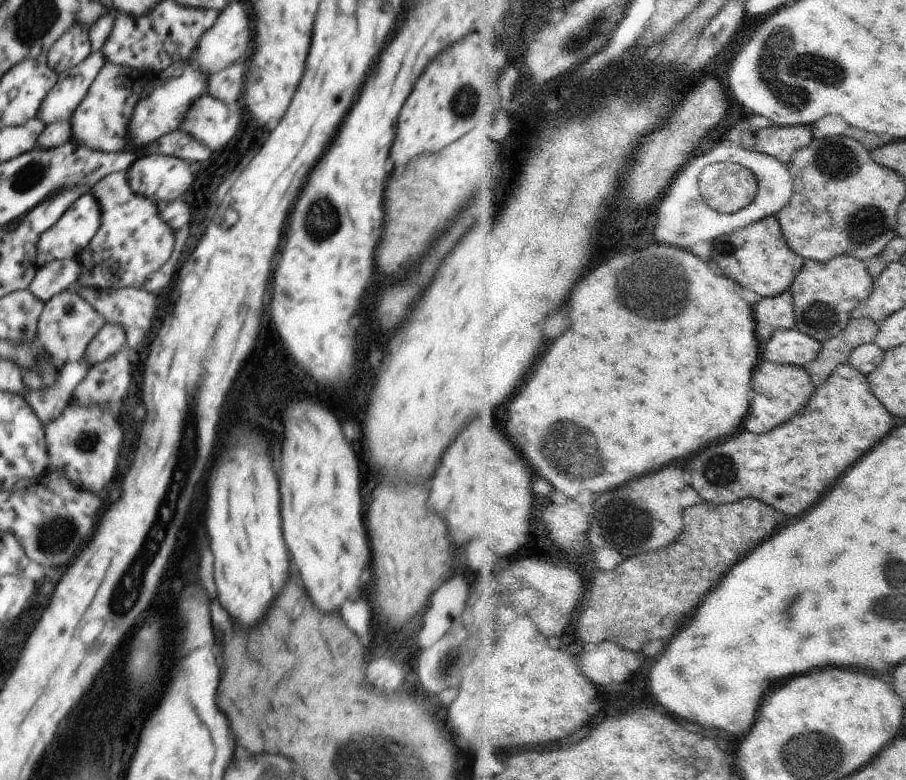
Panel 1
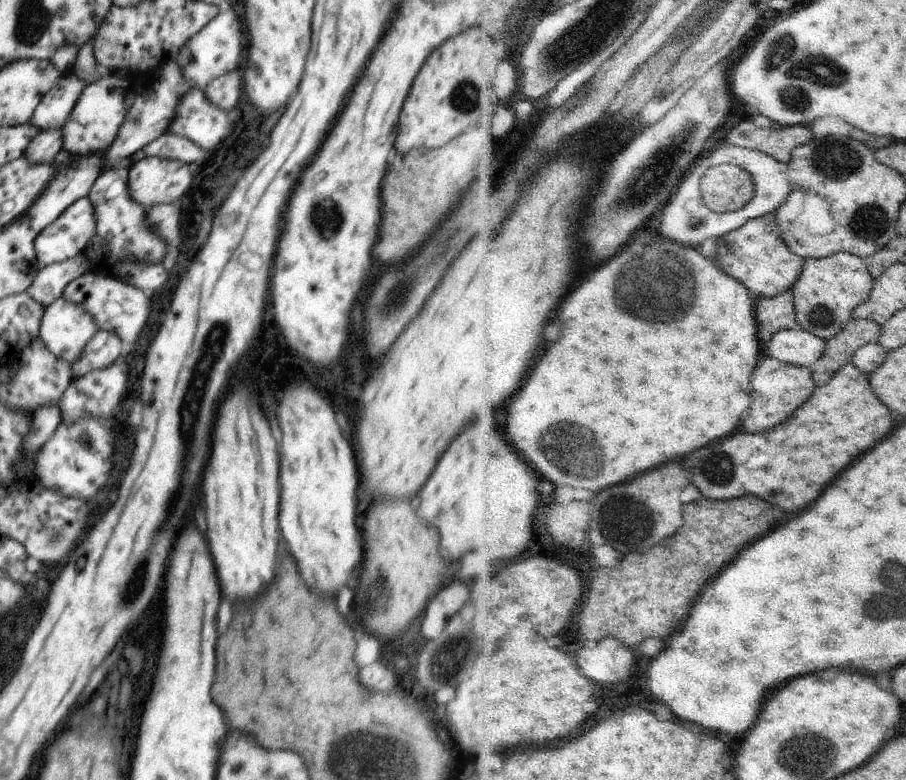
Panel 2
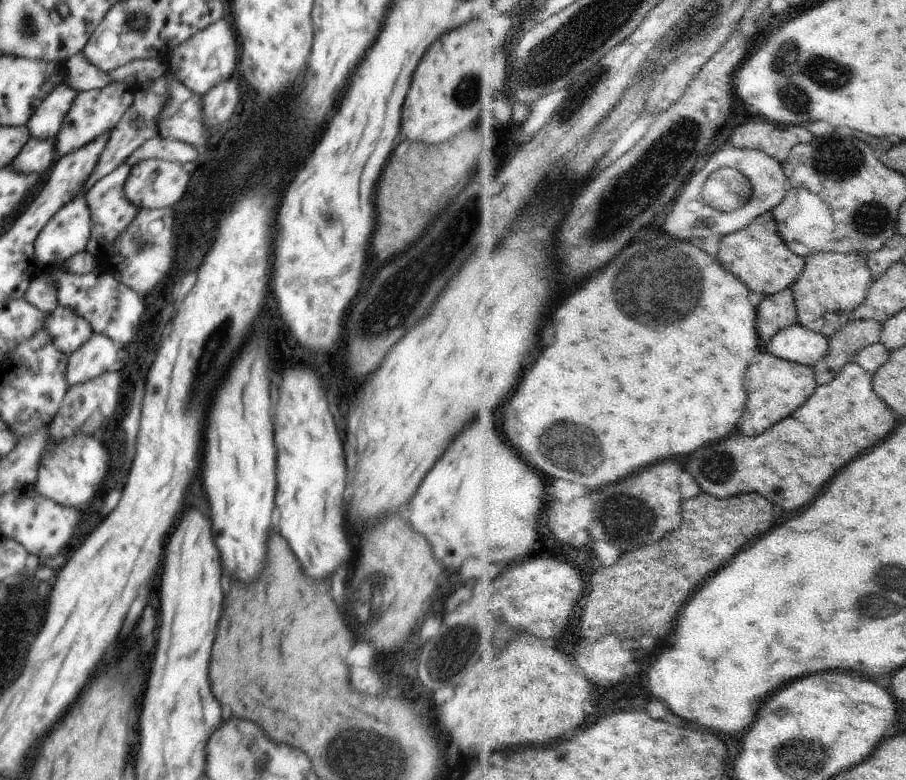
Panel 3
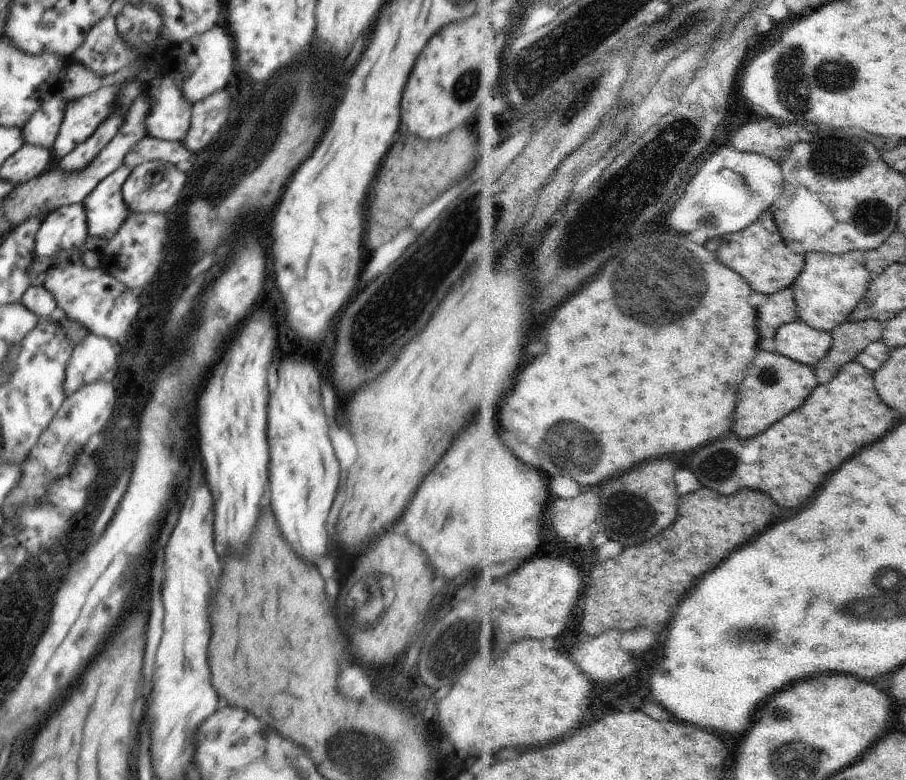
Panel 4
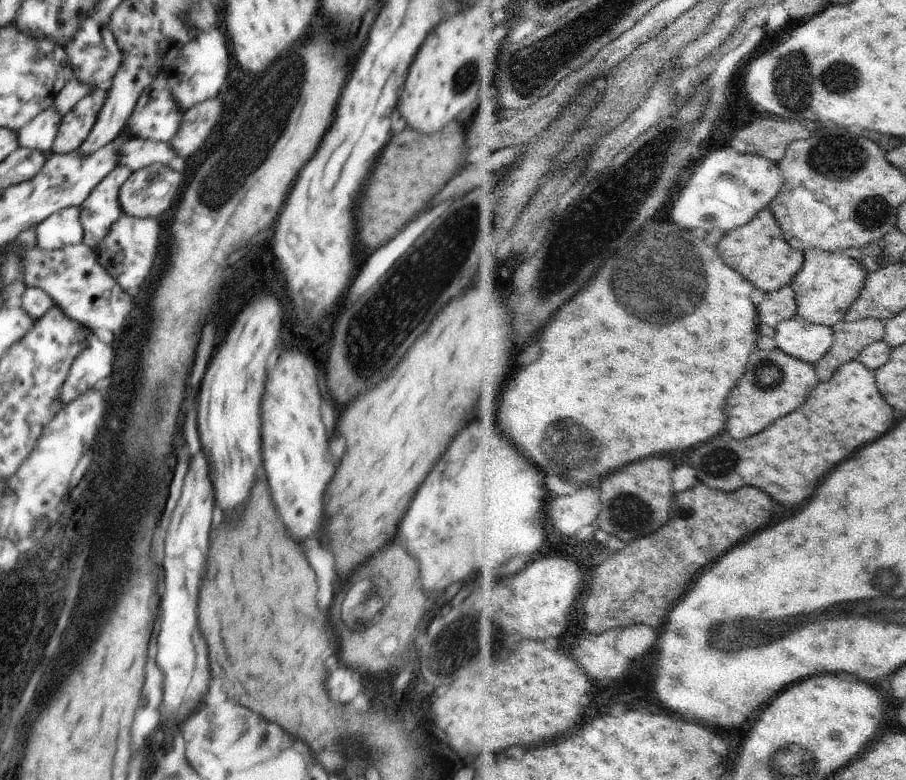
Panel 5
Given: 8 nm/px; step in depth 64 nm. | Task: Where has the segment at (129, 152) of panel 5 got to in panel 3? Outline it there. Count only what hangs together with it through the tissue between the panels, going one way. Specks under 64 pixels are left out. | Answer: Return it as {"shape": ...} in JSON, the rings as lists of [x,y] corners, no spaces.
{"shape":[[[156,136],[156,138],[150,138],[148,142],[144,142],[142,146],[138,146],[138,148],[128,156],[124,163],[129,167],[133,167],[143,160],[162,158],[162,160],[186,164],[186,162],[192,162],[198,158],[196,148],[197,147],[194,145],[174,140],[174,138]]]}

